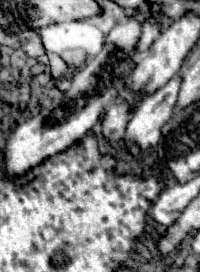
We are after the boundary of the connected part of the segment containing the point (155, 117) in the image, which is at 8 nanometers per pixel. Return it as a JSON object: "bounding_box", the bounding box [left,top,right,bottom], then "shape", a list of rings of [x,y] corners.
{"bounding_box":[124,75,180,151],"shape":[[[180,75],[172,77],[154,95],[142,99],[140,107],[134,111],[134,117],[126,125],[124,141],[130,141],[140,147],[140,151],[150,151],[160,139],[160,127],[172,117],[176,95],[180,89]]]}

